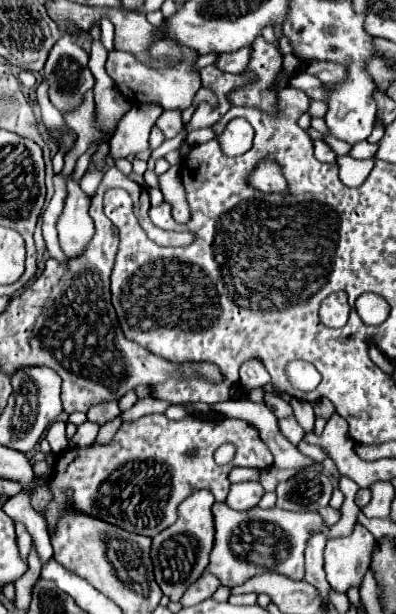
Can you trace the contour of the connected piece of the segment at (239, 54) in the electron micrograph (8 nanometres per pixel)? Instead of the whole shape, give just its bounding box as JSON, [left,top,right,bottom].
[214,49,250,73]

